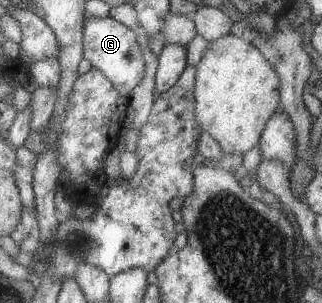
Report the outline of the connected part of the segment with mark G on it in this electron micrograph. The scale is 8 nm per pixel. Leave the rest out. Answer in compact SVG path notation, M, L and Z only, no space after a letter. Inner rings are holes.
M110 16L83 19L83 58L92 68L101 71L121 96L126 97L144 75L142 53L135 36L135 32Z

